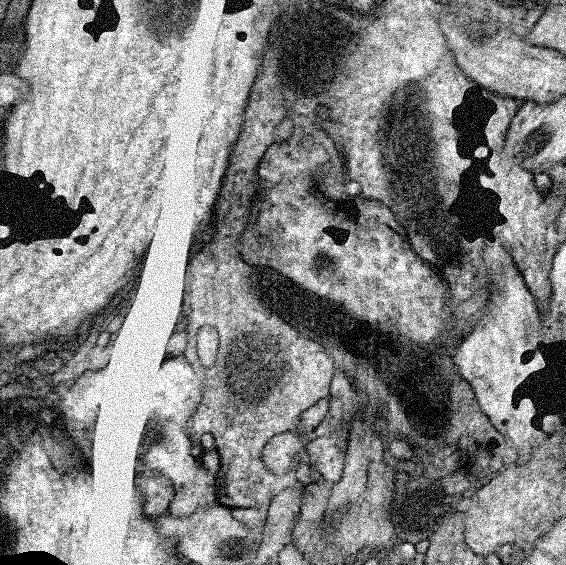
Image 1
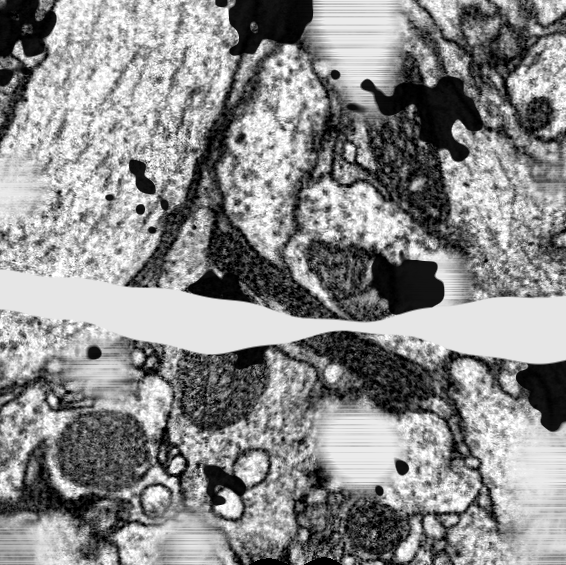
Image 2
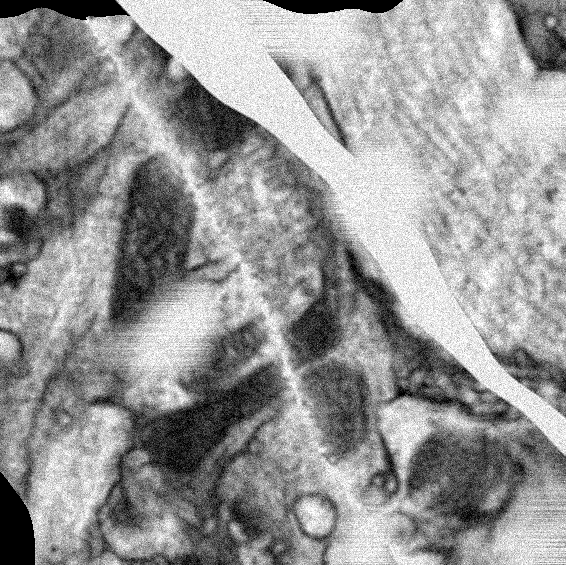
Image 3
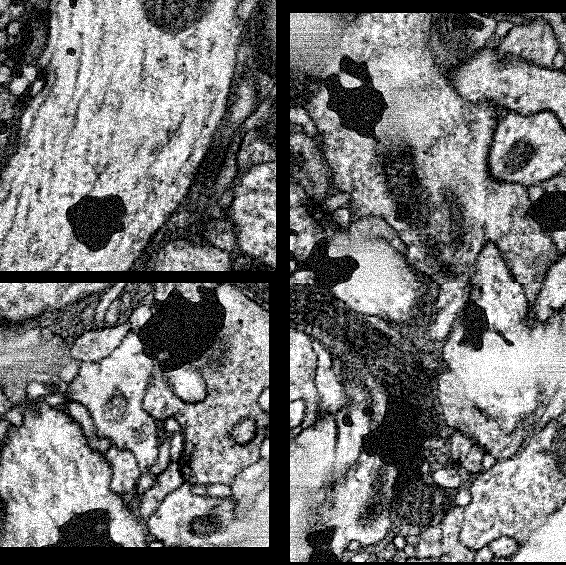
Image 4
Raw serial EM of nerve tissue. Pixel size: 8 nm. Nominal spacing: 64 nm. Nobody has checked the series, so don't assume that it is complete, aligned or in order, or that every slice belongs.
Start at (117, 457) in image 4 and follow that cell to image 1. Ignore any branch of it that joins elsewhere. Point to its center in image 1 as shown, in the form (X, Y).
(158, 491)

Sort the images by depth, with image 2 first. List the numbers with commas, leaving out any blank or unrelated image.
2, 3, 1, 4

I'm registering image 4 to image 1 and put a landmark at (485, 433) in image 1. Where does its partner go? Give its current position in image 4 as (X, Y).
(476, 427)

